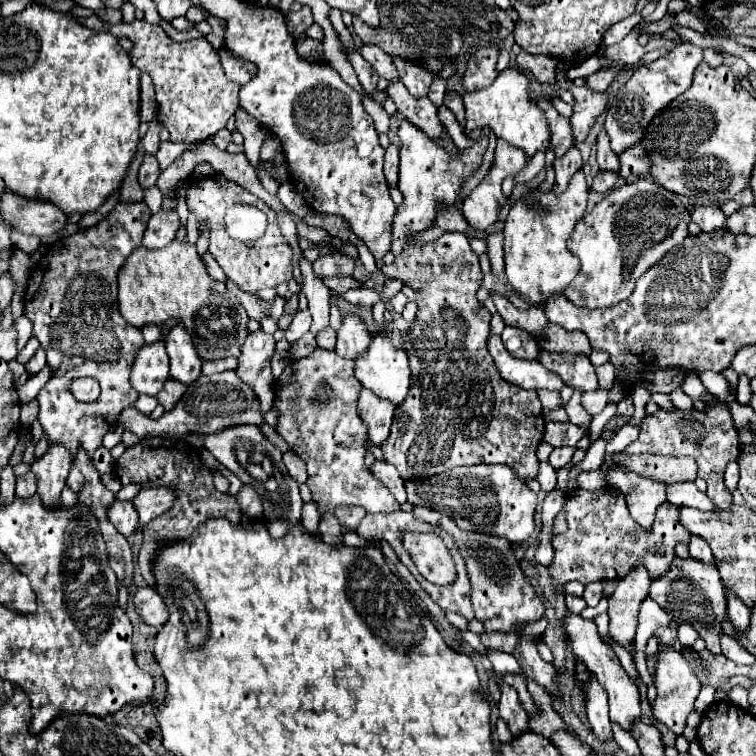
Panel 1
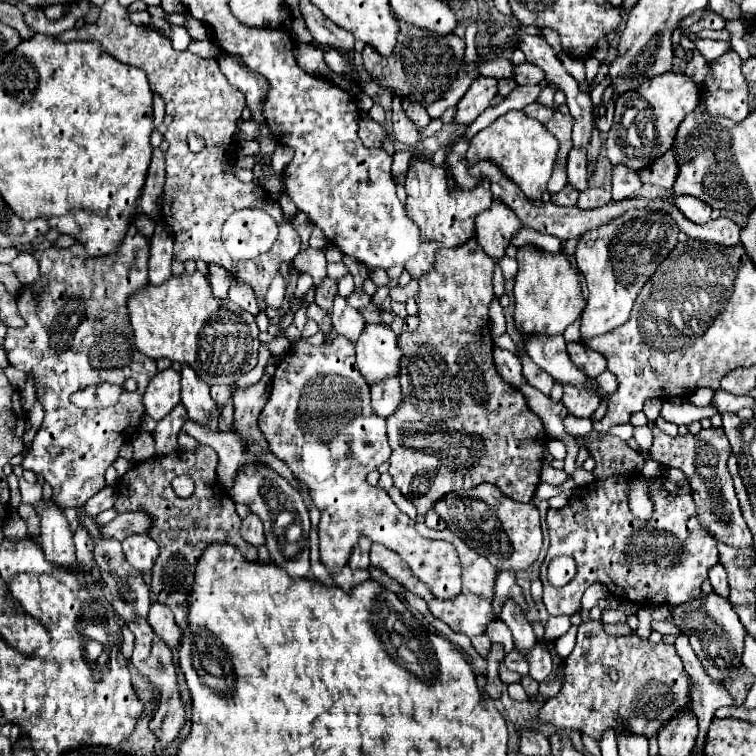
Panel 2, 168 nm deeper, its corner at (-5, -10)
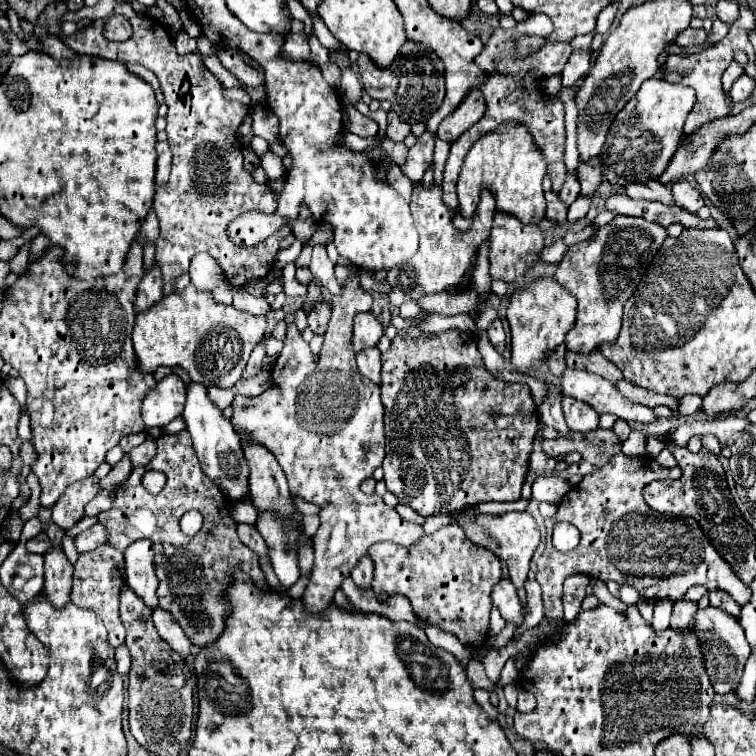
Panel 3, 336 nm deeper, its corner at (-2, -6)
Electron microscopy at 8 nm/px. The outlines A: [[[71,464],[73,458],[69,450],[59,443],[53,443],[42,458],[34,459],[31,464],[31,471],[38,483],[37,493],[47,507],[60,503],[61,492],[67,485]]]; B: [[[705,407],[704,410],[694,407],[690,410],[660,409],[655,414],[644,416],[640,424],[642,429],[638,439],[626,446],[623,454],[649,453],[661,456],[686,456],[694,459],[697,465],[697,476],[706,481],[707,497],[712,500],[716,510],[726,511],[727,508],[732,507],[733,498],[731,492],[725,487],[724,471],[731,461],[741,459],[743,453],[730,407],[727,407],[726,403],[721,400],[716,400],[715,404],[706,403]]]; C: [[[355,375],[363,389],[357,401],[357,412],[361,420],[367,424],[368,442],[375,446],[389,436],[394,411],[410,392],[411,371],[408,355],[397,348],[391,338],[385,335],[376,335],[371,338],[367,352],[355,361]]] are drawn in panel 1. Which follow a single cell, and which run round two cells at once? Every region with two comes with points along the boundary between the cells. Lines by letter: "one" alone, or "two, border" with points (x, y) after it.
A: one
B: one
C: two, border (363, 388), (370, 389), (379, 397), (388, 400), (395, 407)

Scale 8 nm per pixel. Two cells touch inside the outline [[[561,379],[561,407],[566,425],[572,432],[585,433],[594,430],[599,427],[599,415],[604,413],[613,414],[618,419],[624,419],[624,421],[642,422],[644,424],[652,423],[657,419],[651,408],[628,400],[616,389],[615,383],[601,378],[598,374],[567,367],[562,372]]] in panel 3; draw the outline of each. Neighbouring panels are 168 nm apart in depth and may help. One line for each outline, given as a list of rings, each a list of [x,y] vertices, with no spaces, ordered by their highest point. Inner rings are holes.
[[[567,367],[561,374],[562,395],[585,402],[600,414],[613,414],[624,421],[652,423],[657,417],[648,406],[625,398],[613,382],[586,370]]]
[[[562,395],[561,407],[570,431],[585,433],[599,427],[599,414],[585,402]]]

